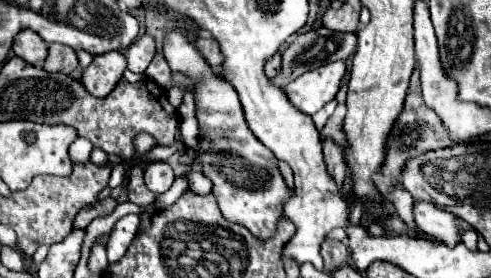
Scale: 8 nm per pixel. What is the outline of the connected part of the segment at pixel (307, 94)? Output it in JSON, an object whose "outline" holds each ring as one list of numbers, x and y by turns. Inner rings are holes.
{"outline":[[345,62,325,64,299,76,295,82,287,84,283,92,287,94,289,102,295,108,299,108,303,114,313,116,327,102,335,98,343,74,345,74]]}

